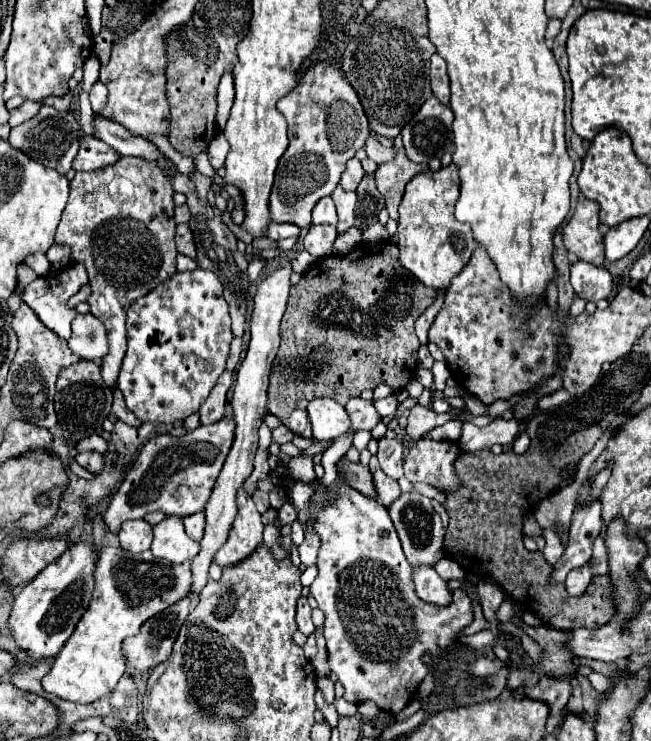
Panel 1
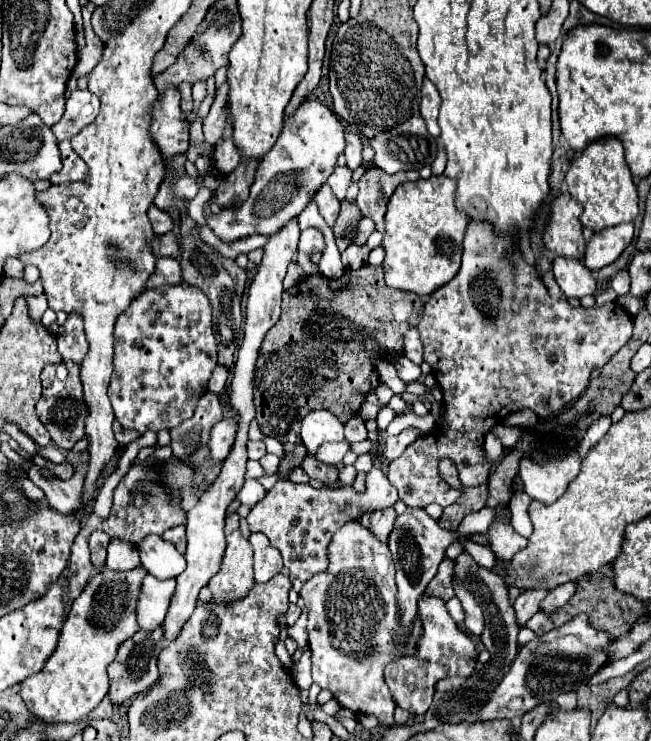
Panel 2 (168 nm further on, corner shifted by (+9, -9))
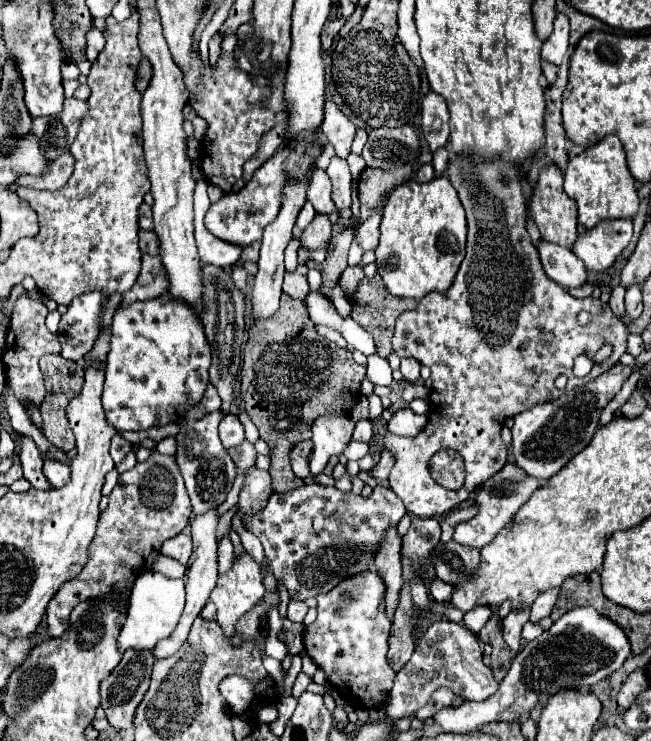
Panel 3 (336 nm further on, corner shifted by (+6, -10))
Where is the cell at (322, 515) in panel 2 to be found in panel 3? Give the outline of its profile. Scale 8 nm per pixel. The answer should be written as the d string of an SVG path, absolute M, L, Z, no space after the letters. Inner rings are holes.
M311 482L293 492L271 494L259 514L245 518L245 528L261 540L271 572L285 582L289 596L305 600L329 592L353 574L365 572L377 554L383 530L397 526L405 512L401 498L381 484L373 488L371 496L363 497Z

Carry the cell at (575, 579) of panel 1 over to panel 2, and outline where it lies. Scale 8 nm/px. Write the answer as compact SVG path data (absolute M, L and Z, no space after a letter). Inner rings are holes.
M564 583L564 585L558 585L556 589L552 589L542 601L540 601L540 609L546 611L546 613L552 613L556 611L558 607L562 607L576 591L576 585L574 583Z

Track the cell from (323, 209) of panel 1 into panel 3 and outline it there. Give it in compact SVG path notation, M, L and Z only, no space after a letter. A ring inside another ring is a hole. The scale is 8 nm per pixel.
M305 202L305 206L303 206L303 210L299 212L297 217L297 228L303 231L314 219L317 212L315 208L313 208L313 204L309 204L309 202Z

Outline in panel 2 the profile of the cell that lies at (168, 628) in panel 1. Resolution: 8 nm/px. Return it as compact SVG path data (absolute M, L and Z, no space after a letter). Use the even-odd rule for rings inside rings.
M158 627L158 631L146 631L146 633L138 631L122 643L122 647L118 649L116 659L108 667L108 677L110 677L108 697L110 697L112 705L122 705L124 701L128 701L128 699L136 697L138 693L146 691L158 679L156 659L158 659L158 653L162 651L162 647L164 647L162 627Z

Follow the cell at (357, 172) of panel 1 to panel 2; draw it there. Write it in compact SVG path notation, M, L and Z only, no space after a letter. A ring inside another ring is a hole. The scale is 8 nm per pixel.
M334 167L334 173L328 177L328 185L332 187L332 191L334 191L334 195L340 199L340 201L344 201L344 197L346 197L346 189L348 189L348 185L350 185L350 177L352 177L352 171L348 169L348 167Z

